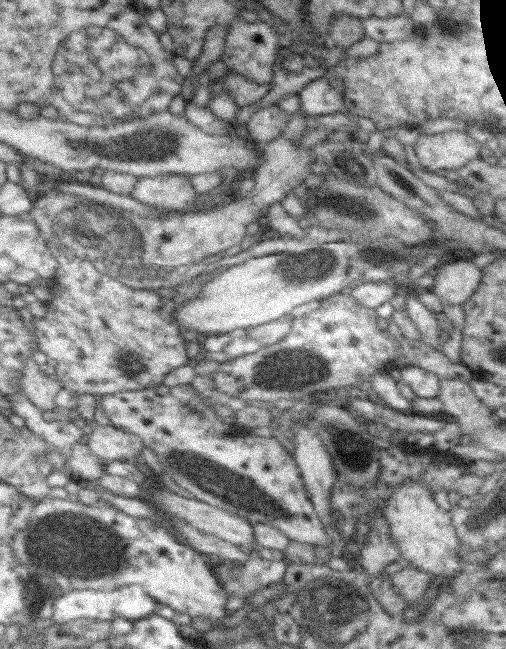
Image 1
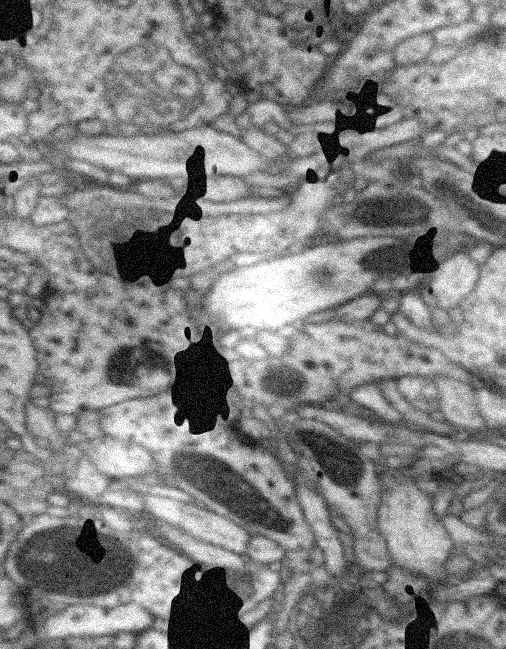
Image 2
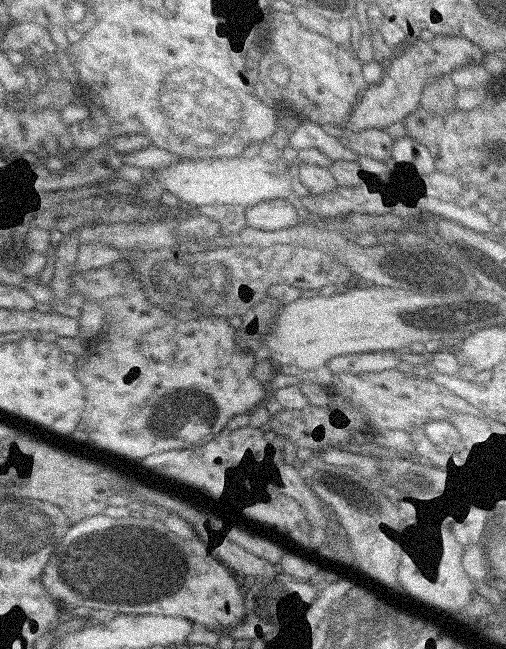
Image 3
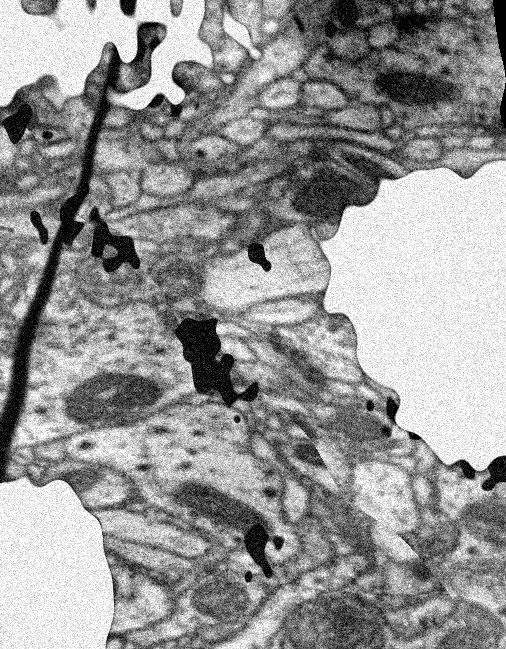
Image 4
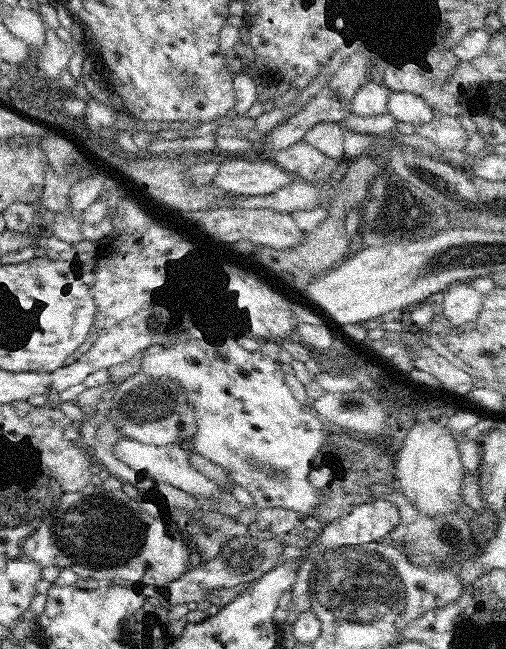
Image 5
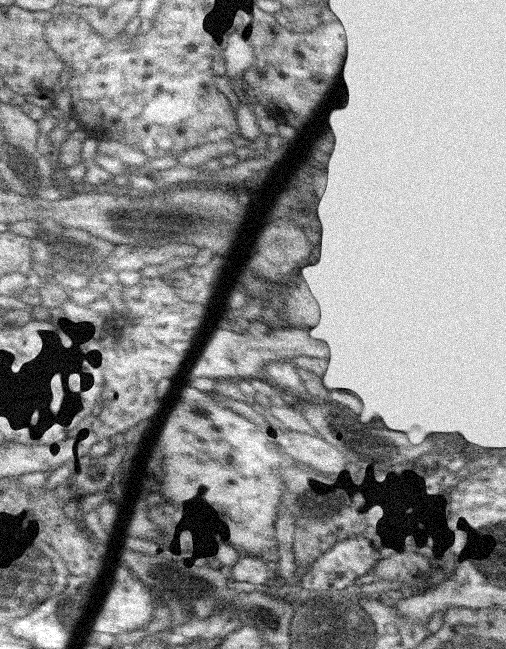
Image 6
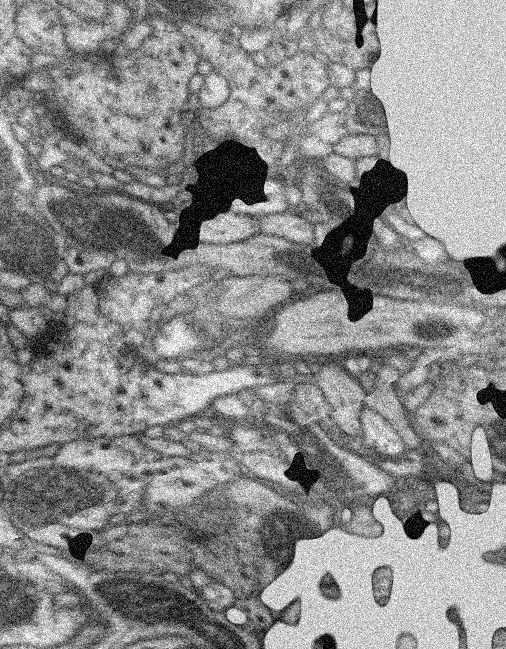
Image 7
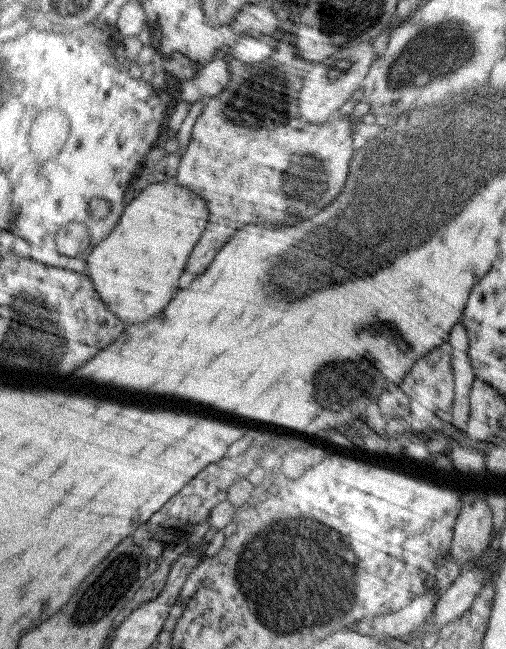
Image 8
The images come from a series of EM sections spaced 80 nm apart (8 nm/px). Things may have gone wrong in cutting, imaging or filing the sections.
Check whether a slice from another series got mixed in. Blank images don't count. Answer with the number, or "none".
8

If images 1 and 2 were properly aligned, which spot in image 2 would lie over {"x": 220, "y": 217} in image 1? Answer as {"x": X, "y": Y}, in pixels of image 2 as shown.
{"x": 268, "y": 219}

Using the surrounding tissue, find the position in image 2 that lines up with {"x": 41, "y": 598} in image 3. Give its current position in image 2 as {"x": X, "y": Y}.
{"x": 1, "y": 591}

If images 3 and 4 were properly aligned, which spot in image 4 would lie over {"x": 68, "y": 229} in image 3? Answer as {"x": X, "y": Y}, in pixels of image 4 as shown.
{"x": 34, "y": 247}

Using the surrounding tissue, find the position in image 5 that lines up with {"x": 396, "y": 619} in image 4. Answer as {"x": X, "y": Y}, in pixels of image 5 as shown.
{"x": 417, "y": 581}

